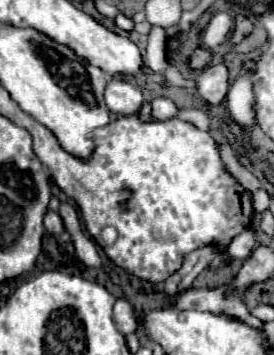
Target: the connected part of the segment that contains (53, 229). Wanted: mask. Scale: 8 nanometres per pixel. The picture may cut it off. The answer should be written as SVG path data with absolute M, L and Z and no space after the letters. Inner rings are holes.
M52 209L46 211L46 215L44 215L44 229L48 233L52 233L52 235L58 235L60 231L64 231L62 219L60 219L60 215L56 211L52 211Z

